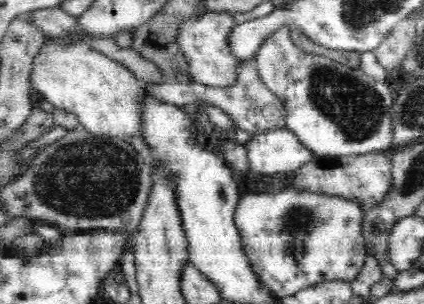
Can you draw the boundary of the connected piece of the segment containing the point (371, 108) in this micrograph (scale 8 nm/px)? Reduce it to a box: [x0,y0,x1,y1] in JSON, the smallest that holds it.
[254,25,397,156]

